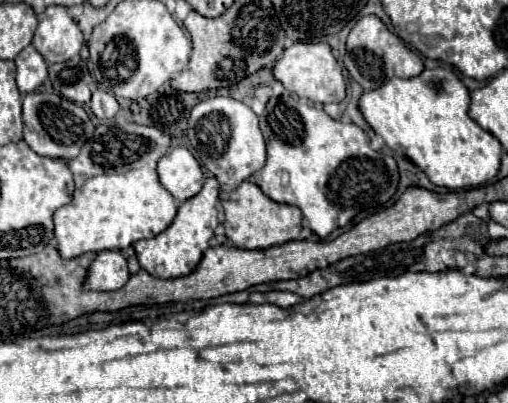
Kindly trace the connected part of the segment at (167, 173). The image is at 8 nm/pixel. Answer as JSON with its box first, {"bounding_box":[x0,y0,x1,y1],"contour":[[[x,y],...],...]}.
{"bounding_box":[156,147,204,203],"contour":[[[172,147],[160,157],[156,171],[162,187],[180,203],[194,197],[204,183],[202,169],[186,147]]]}

